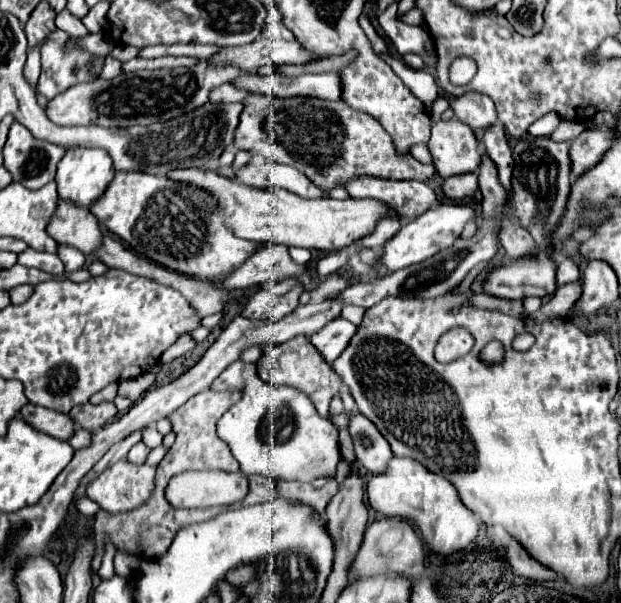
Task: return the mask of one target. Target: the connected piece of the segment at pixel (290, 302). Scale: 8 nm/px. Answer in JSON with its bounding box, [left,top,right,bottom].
[242,282,302,320]

